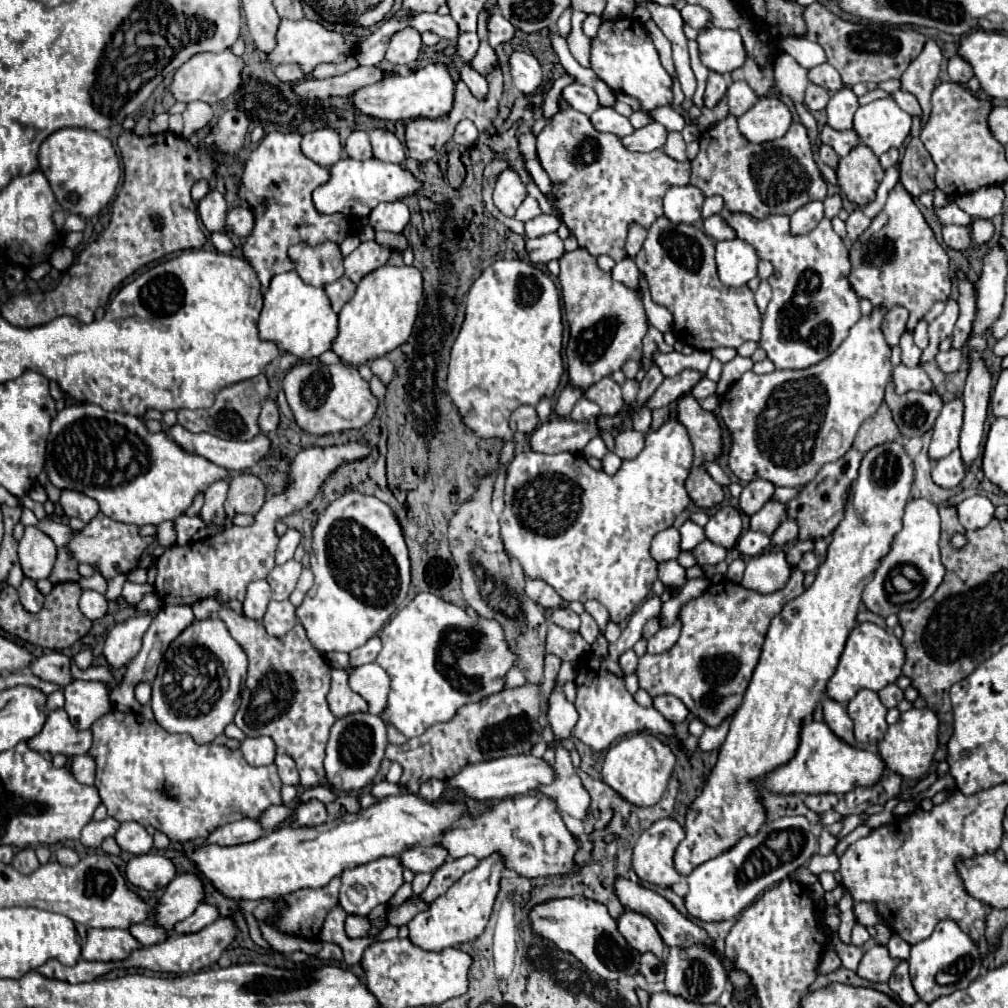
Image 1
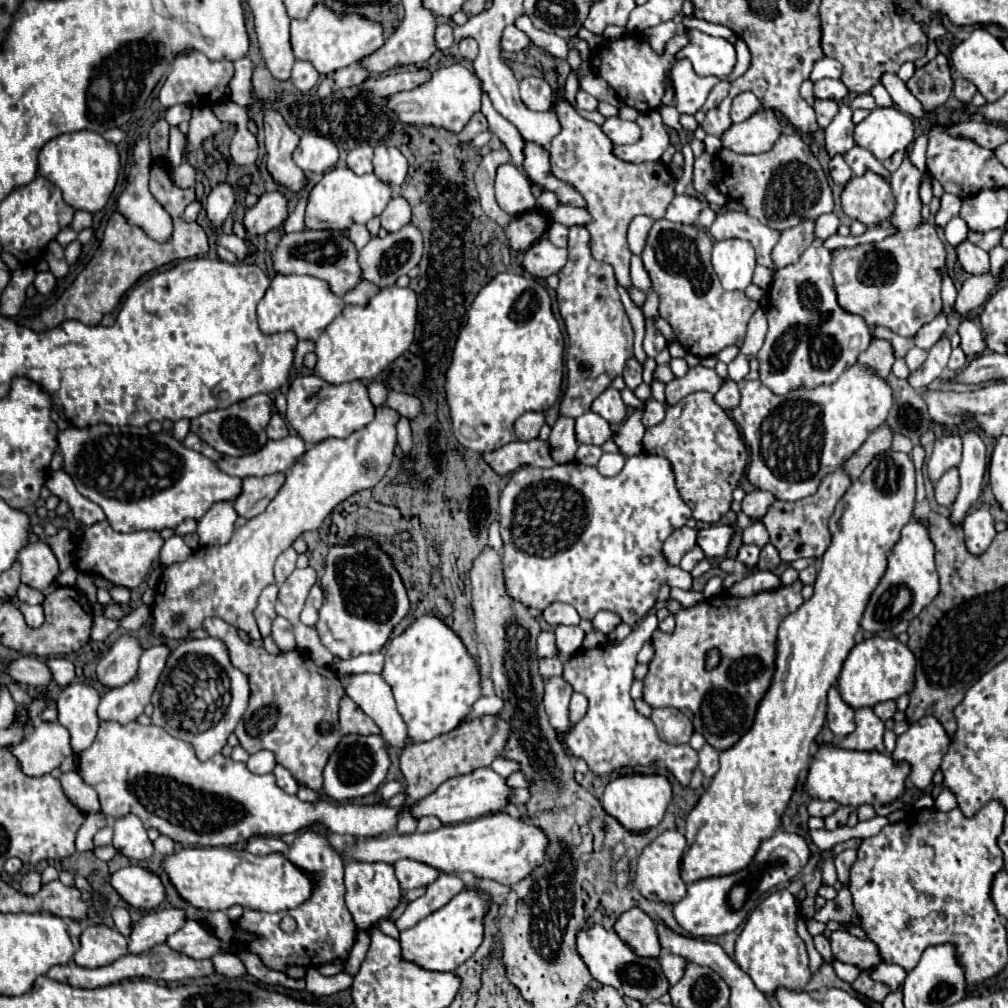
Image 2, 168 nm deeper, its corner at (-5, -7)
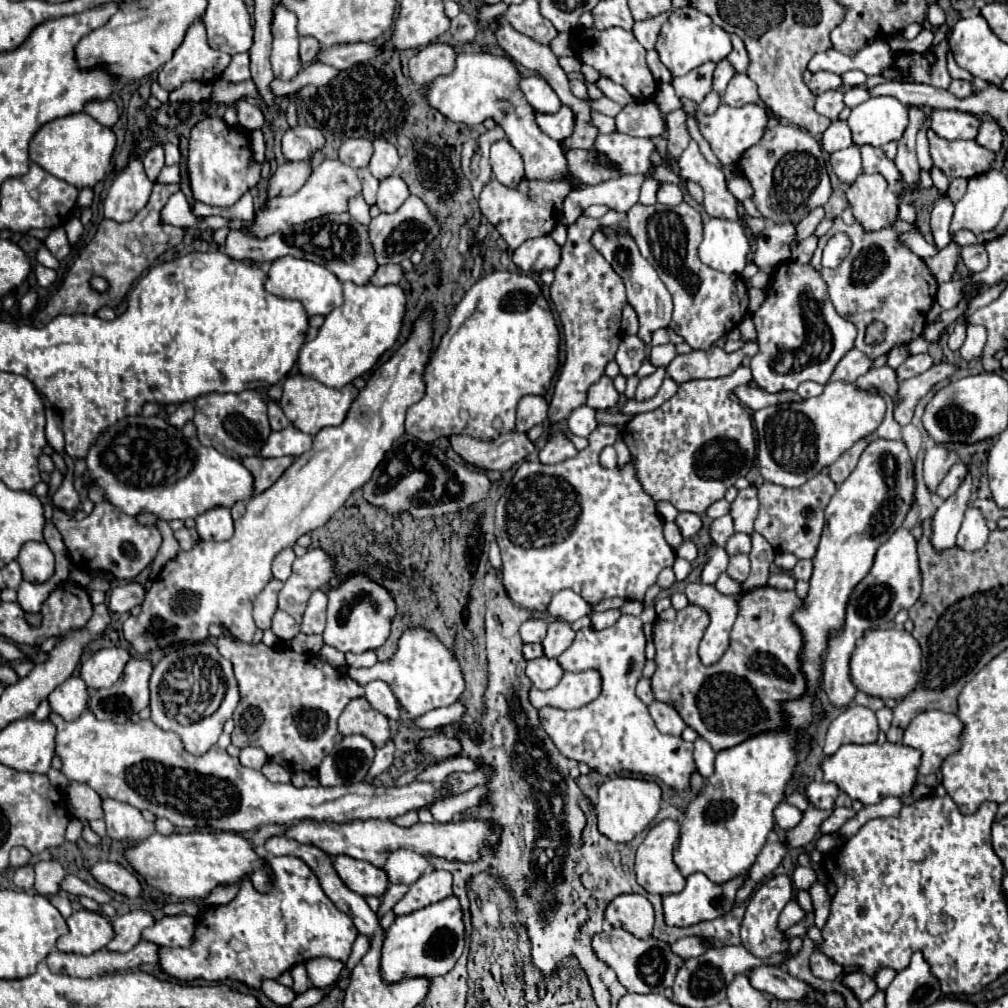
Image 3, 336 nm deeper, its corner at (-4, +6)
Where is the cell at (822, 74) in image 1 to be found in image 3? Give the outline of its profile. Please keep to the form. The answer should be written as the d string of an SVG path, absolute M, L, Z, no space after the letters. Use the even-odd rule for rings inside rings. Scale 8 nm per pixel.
M818 71L812 75L810 83L808 83L810 91L814 95L820 95L824 91L830 91L830 89L840 89L842 87L842 79L830 71Z

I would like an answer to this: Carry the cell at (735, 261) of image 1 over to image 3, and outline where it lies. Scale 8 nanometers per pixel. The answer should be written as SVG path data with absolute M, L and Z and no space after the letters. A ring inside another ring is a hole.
M710 217L704 223L704 237L698 247L704 265L722 273L740 273L746 267L748 251L750 245L738 221Z

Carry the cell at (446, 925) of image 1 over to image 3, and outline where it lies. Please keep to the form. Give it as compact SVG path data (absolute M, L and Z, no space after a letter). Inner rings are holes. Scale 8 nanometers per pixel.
M446 897L420 911L400 915L384 935L380 975L386 985L404 981L406 977L434 979L446 975L464 951L464 923L456 897Z

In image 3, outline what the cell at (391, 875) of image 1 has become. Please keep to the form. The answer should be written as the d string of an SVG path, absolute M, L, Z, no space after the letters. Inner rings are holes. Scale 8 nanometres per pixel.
M338 855L334 859L334 867L336 867L340 879L358 895L382 897L388 887L386 873L382 869L376 869L372 863L358 861L358 859L352 859L346 855Z

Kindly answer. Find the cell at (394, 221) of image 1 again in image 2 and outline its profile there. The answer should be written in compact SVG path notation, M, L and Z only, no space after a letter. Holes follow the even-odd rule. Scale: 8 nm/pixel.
M395 196L379 218L381 218L381 226L387 232L395 232L395 230L401 230L403 226L407 226L411 222L411 208L409 208L405 198Z

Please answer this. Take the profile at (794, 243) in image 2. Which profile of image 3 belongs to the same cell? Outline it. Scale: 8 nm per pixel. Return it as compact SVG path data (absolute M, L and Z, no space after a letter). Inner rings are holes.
M766 221L766 227L756 239L756 251L754 251L754 263L760 271L766 275L772 275L782 261L790 259L790 245L794 241L796 227L792 223L776 225L772 221Z

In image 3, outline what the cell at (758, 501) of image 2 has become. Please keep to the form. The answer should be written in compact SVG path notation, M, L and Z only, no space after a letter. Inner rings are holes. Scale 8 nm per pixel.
M748 487L738 491L738 497L730 503L730 515L734 519L734 531L736 533L746 533L752 535L754 519L758 515L758 489Z

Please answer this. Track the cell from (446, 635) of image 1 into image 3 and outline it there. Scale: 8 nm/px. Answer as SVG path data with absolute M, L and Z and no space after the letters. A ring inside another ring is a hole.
M412 627L402 633L398 651L390 661L376 663L370 669L348 669L348 675L362 687L376 679L388 683L400 705L410 713L410 717L420 717L430 709L452 705L464 691L464 679L456 657L422 627Z

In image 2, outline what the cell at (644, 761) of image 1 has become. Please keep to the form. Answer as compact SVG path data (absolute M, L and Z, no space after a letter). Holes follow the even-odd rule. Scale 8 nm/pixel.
M627 774L627 776L617 776L605 786L603 792L603 808L615 816L627 830L631 832L641 832L657 826L663 820L663 814L671 802L671 782L667 776L659 774Z

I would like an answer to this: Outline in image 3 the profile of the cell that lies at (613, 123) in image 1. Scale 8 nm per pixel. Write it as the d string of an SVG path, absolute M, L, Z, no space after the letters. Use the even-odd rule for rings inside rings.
M634 101L626 105L616 115L616 127L620 133L646 139L660 137L666 131L662 113L652 101Z

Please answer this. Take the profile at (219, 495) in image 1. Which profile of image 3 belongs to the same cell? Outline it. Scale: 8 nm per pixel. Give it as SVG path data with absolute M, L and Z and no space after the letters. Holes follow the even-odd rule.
M214 507L196 519L196 531L204 541L228 541L232 537L230 509Z

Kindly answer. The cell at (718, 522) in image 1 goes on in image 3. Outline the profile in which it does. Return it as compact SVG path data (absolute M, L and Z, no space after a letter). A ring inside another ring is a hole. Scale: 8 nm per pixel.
M686 511L686 513L678 513L678 517L674 519L674 523L678 525L678 529L680 529L680 533L682 533L682 539L690 539L690 537L694 537L694 535L700 531L700 527L702 527L700 515L690 513L690 511Z

